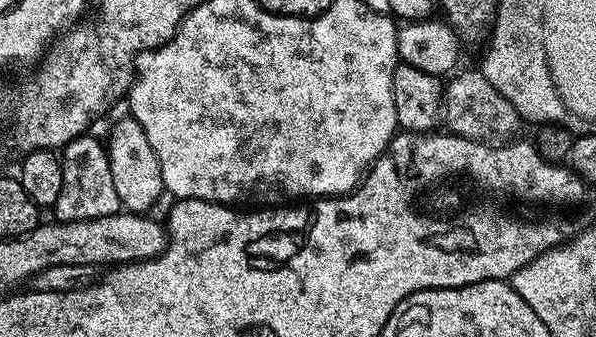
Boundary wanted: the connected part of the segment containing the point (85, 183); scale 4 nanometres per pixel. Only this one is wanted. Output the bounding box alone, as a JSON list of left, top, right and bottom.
[53,136,120,222]

